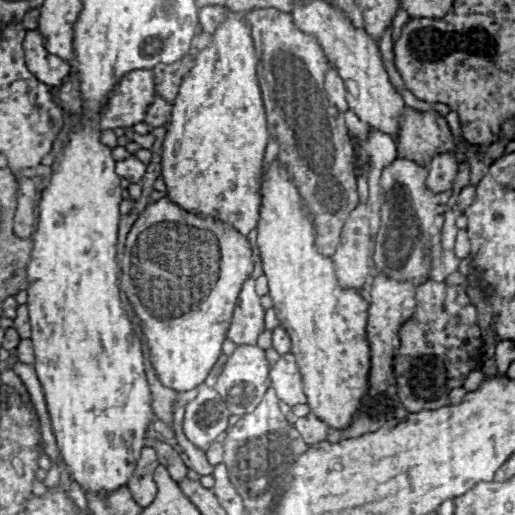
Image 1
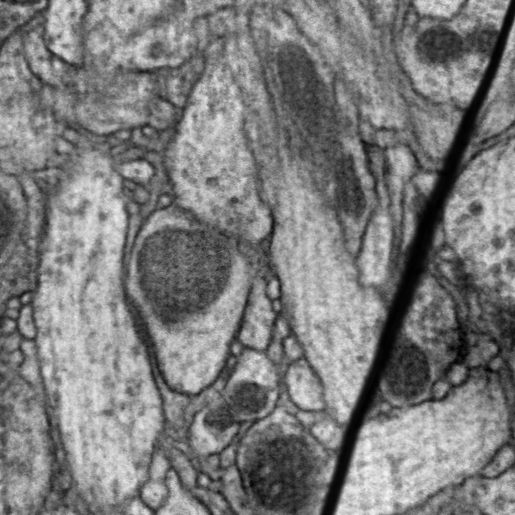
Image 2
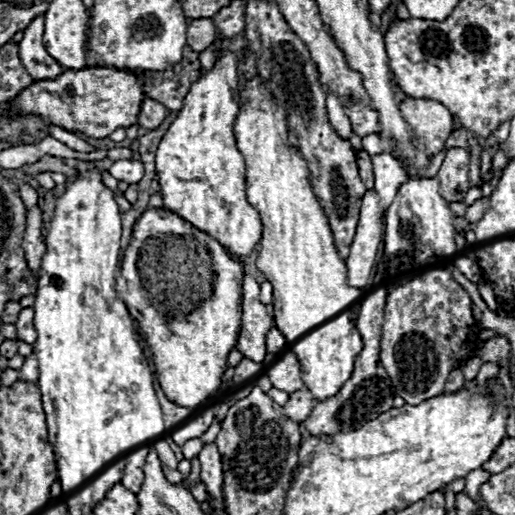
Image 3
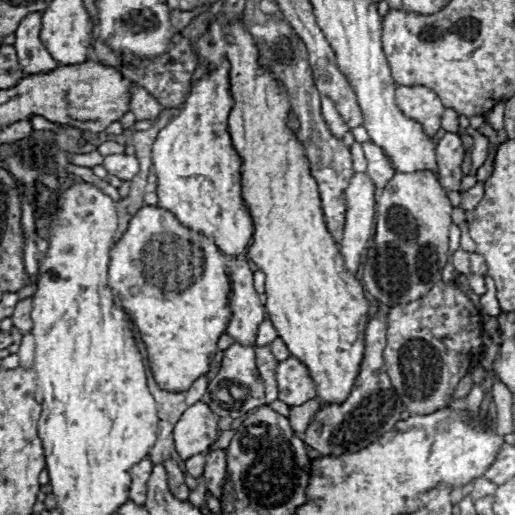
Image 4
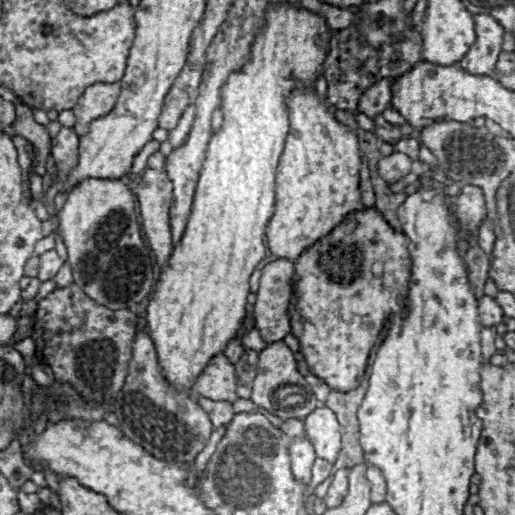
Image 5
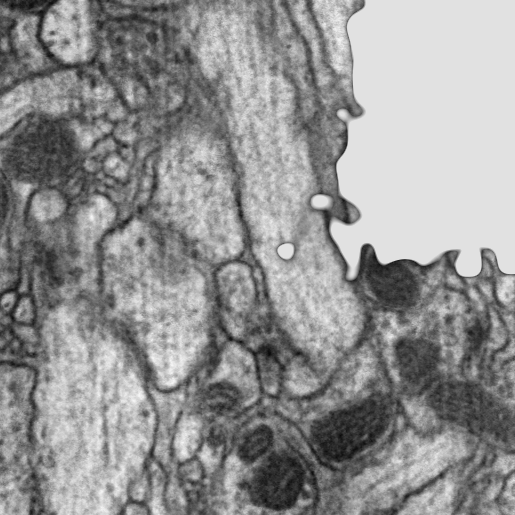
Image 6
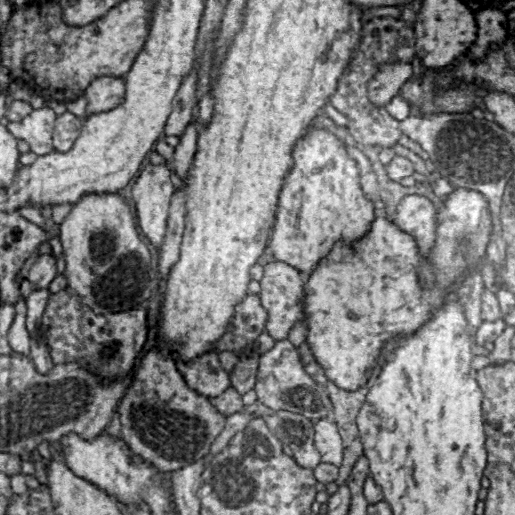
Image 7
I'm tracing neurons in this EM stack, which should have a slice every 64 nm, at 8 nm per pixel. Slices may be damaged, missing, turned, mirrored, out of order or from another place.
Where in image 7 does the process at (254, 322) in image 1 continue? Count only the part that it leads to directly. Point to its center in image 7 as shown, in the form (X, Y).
(281, 288)

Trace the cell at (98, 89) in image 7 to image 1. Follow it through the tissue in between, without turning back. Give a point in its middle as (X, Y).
(423, 134)

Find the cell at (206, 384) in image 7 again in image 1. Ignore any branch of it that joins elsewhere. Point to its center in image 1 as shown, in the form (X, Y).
(286, 378)

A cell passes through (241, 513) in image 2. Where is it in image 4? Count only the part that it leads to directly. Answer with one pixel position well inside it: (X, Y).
(215, 471)

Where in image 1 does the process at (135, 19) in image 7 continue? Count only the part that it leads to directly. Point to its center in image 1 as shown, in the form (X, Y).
(479, 59)

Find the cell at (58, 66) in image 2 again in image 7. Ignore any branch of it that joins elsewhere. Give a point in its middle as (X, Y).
(491, 23)

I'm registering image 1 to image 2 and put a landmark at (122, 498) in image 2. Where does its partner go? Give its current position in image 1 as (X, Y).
(110, 494)

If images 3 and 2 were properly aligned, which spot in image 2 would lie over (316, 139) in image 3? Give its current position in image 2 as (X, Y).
(325, 135)

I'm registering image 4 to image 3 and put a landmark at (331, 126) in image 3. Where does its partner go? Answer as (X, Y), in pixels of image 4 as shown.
(326, 118)

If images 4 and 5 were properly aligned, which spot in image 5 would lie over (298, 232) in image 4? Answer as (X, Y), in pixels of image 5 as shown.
(216, 232)

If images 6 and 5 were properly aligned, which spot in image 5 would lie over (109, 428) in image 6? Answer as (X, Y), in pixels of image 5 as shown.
(405, 428)

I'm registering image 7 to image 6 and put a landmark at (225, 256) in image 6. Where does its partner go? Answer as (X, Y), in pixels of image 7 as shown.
(289, 256)

